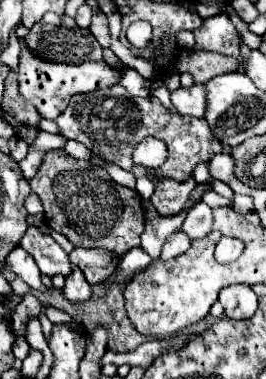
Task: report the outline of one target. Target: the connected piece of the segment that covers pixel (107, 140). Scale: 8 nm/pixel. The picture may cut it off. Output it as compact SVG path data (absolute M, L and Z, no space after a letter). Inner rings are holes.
M114 85L104 91L74 95L68 109L56 119L56 123L60 127L60 135L64 135L66 139L80 141L98 157L116 163L126 171L132 171L136 177L154 175L184 181L190 177L198 163L208 163L214 155L222 153L222 143L212 137L212 131L204 119L192 119L170 113L156 97L130 97L122 85ZM146 135L164 141L168 147L168 157L162 163L160 171L136 165L132 161L134 147Z

